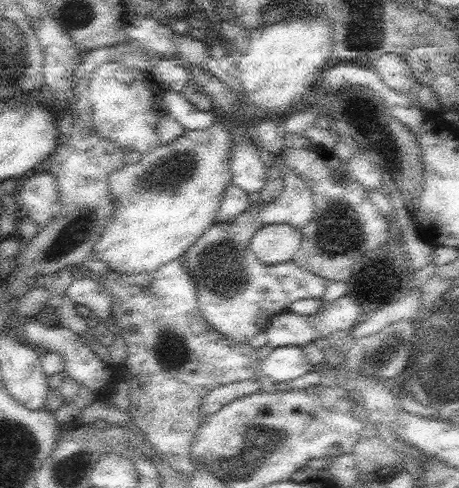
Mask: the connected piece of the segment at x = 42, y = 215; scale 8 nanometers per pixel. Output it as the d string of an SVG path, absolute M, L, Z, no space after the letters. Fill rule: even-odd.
M42 169L26 175L18 183L16 195L18 195L18 209L32 223L36 223L38 229L50 225L62 209L58 179L50 169Z

